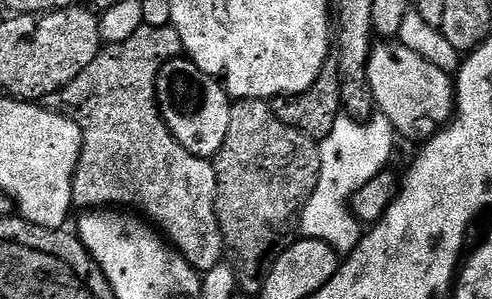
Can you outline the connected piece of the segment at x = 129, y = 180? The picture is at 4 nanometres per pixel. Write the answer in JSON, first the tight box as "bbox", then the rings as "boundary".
{"bbox":[43,24,227,274],"boundary":[[[142,24],[127,42],[102,47],[95,62],[91,62],[79,78],[45,97],[43,104],[70,116],[81,127],[83,146],[73,179],[74,205],[81,210],[109,210],[114,206],[136,210],[160,229],[164,239],[193,269],[204,274],[222,263],[227,252],[221,224],[217,220],[217,170],[206,157],[191,154],[179,146],[157,109],[157,72],[162,64],[178,59],[182,52],[181,39],[174,28]]]}

